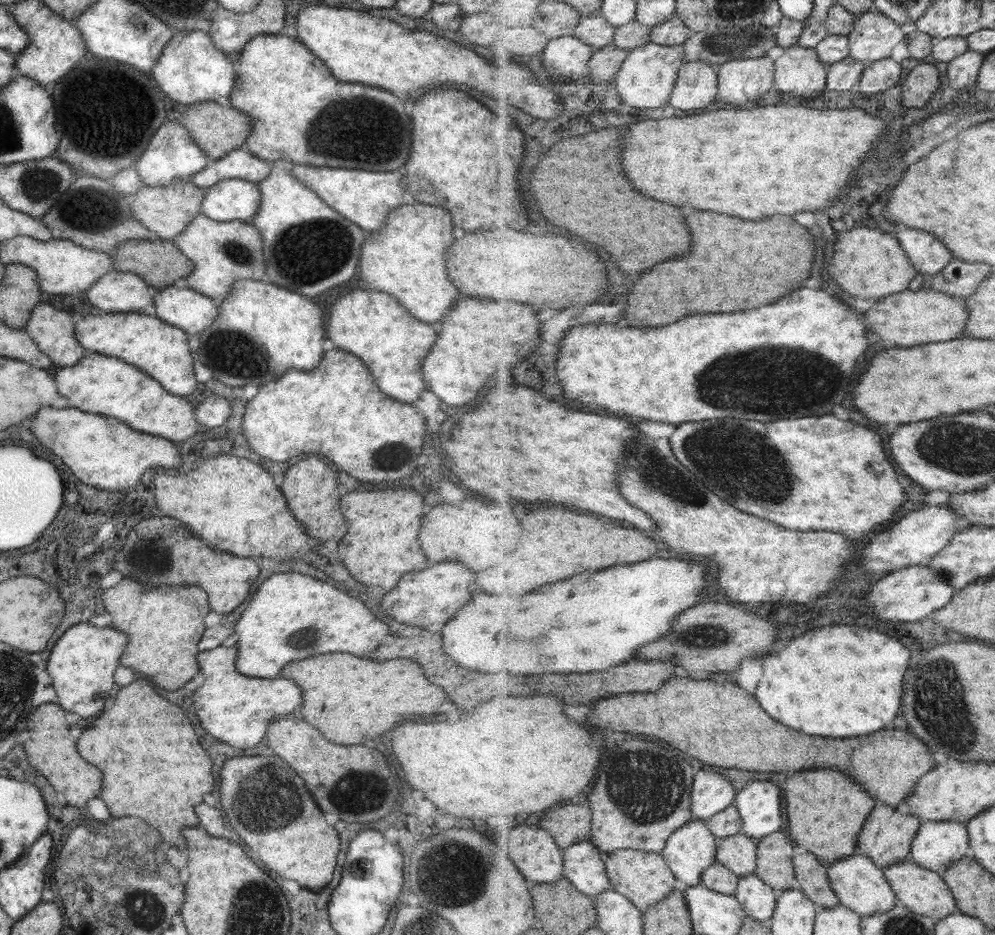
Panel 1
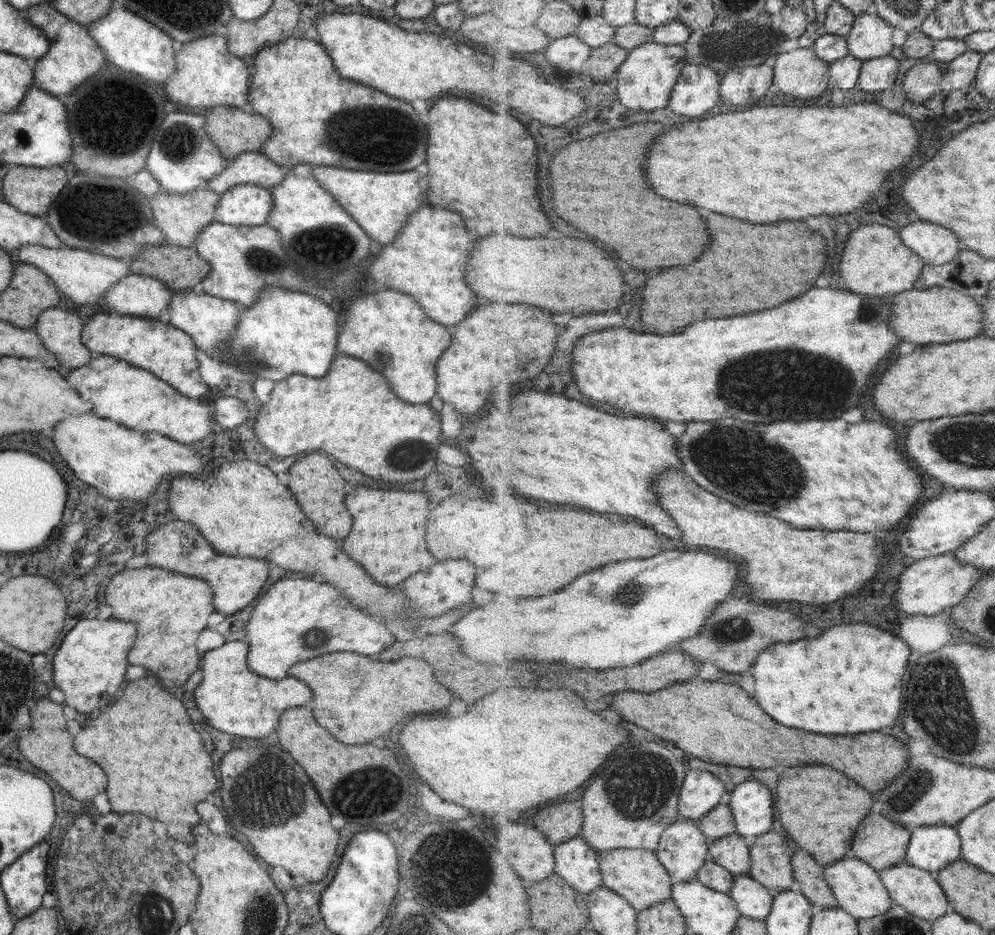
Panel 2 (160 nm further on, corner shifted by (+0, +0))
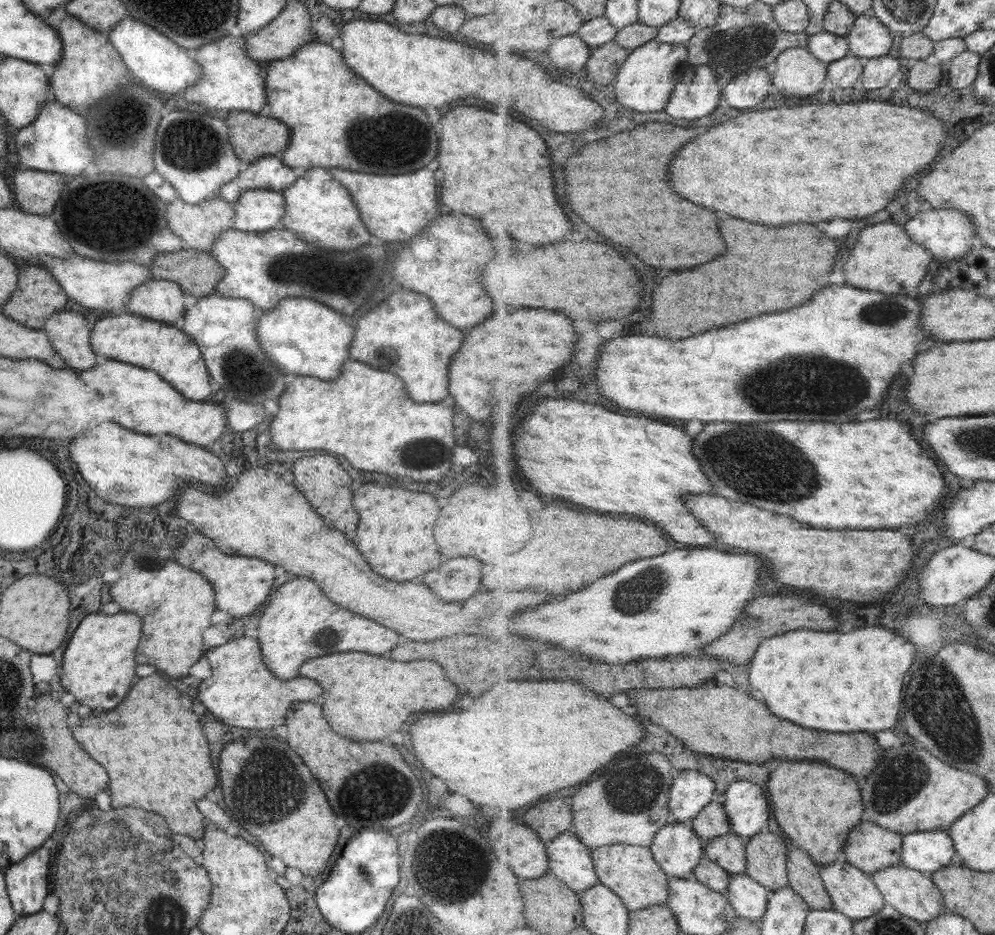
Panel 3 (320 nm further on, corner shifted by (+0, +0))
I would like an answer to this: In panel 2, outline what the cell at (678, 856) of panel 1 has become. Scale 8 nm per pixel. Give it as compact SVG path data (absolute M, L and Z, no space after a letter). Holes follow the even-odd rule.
M698 821L697 826L693 826L691 822L683 822L683 824L668 826L654 852L669 874L677 874L681 881L697 881L700 868L711 859L709 841L704 831L700 829Z

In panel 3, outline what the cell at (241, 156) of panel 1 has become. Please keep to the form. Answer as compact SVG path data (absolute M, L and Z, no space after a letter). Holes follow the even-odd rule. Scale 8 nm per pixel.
M268 155L242 167L233 181L221 186L217 198L237 203L246 190L269 190L281 192L297 180L299 173L285 166L282 160Z

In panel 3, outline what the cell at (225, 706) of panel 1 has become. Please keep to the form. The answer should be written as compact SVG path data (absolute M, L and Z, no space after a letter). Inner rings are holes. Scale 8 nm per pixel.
M238 637L207 652L211 678L200 683L199 700L223 724L257 730L273 728L285 722L285 712L291 702L305 702L321 696L321 686L313 680L301 676L287 681L275 678L261 660L262 654L257 642L257 639L251 637Z

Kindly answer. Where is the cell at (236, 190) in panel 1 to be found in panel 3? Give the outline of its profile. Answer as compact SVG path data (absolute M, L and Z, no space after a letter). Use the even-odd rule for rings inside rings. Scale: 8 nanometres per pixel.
M246 190L234 204L235 218L232 228L245 233L261 233L280 226L285 212L281 192Z

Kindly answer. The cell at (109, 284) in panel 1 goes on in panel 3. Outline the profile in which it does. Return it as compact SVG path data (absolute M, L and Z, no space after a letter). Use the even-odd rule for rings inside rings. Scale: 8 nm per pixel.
M151 278L147 282L136 286L125 303L127 312L139 315L144 319L164 323L173 326L175 320L184 317L185 306L183 306L183 292L174 282L167 280L155 280Z

